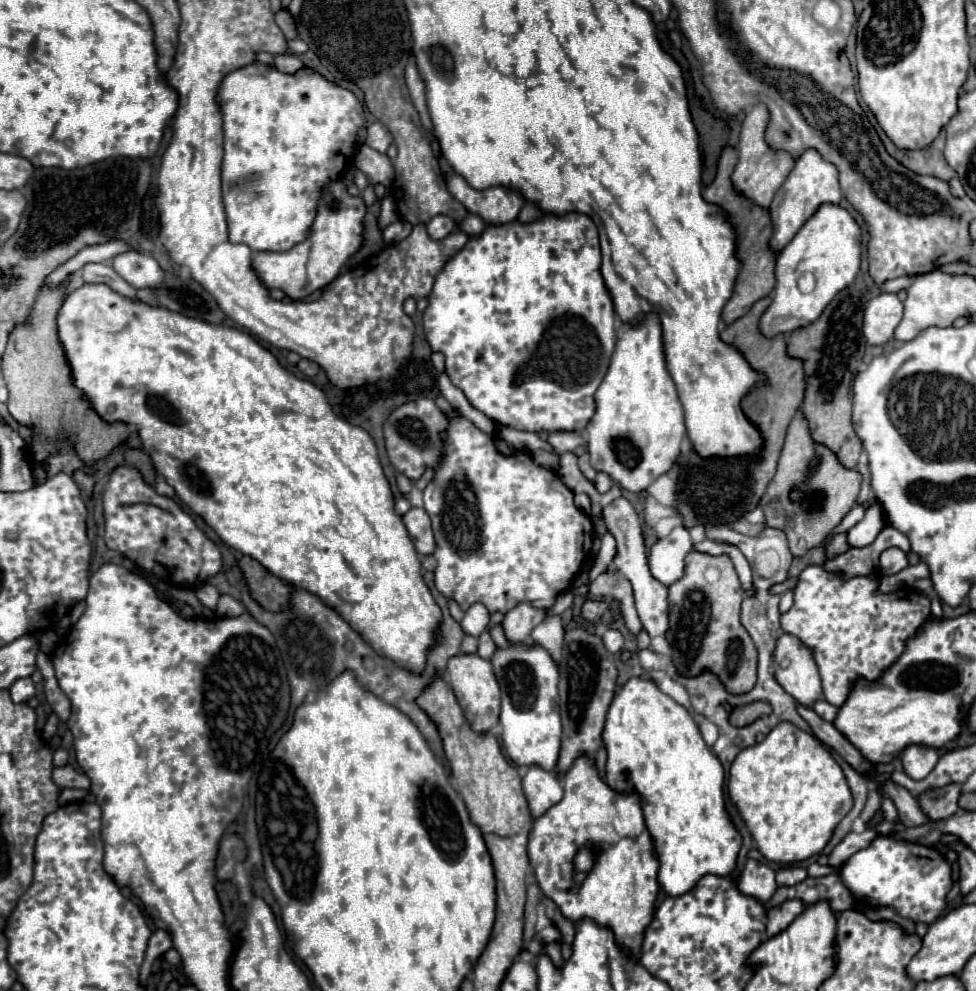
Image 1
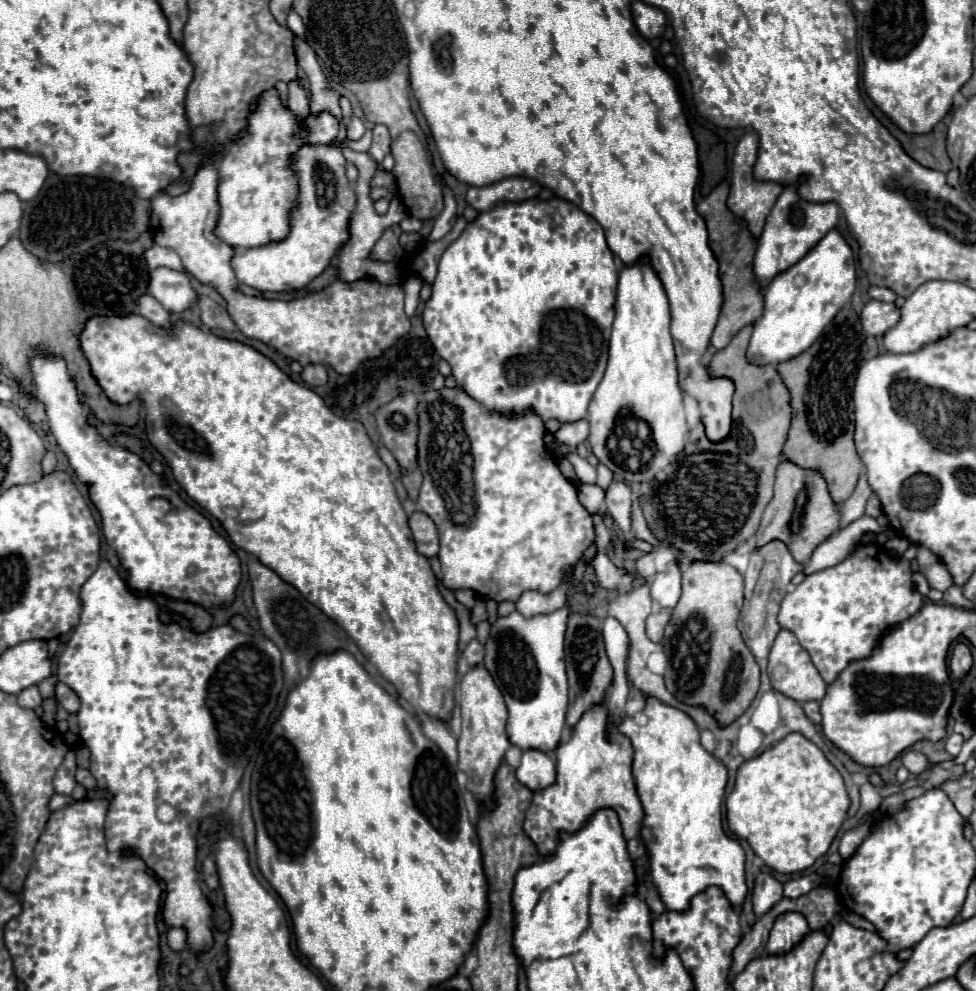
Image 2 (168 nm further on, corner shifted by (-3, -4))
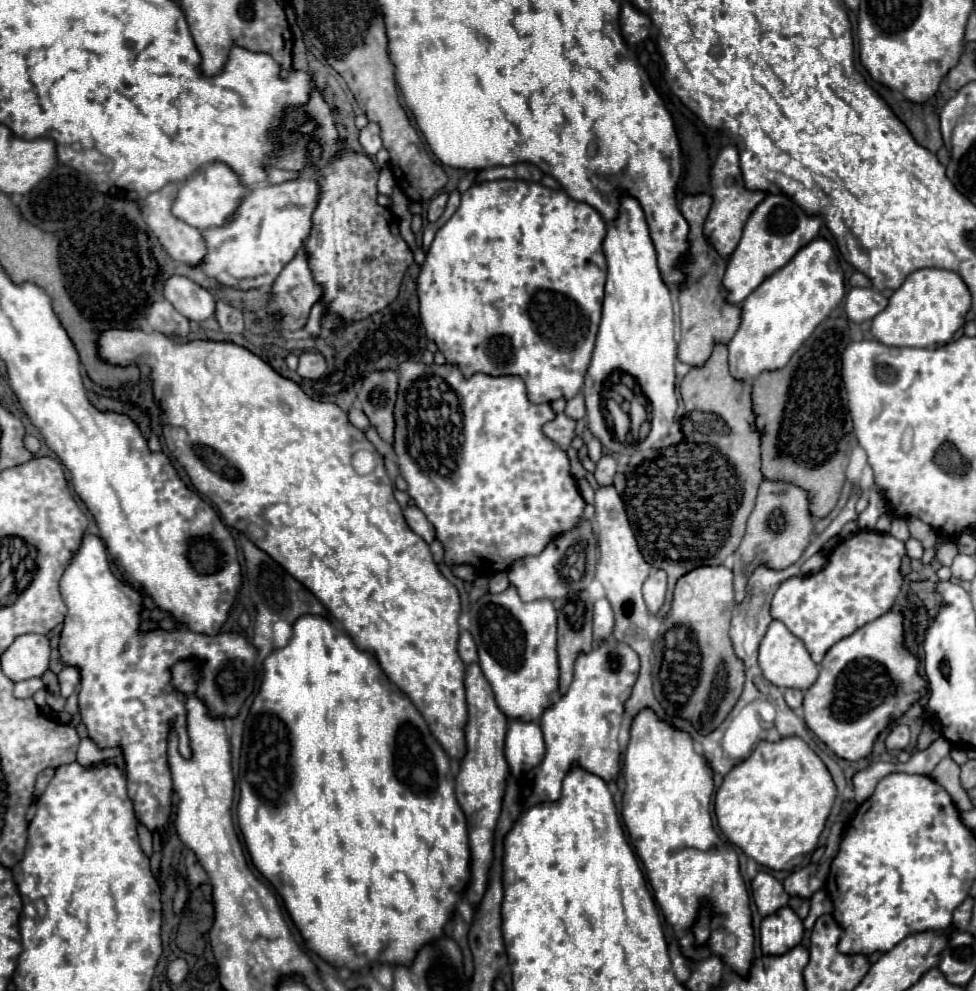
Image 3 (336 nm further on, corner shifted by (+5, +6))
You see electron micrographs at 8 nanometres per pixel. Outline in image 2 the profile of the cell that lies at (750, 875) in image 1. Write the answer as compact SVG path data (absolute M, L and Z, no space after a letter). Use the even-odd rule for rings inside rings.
M760 872L756 876L756 886L752 892L756 916L764 916L774 904L778 904L778 900L782 900L782 884L768 872Z

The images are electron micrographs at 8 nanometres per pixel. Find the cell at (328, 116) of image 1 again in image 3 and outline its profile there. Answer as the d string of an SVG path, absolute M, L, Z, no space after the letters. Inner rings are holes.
M222 162L208 164L194 176L190 176L186 182L182 182L176 202L172 206L172 212L176 218L182 218L186 224L198 228L198 230L208 230L208 228L218 228L230 222L242 204L242 198L246 194L246 186L242 184L240 176Z

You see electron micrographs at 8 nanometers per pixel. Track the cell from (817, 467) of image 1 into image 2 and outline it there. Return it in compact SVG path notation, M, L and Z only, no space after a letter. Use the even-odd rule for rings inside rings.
M782 460L776 472L774 498L766 506L754 538L756 548L766 546L770 540L782 540L790 548L792 558L800 564L806 564L816 546L838 530L838 520L840 512L828 494L824 478L814 470L804 470L788 460Z

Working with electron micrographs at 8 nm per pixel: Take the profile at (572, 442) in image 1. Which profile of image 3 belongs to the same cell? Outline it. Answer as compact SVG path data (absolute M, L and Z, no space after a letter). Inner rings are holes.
M582 394L574 396L572 400L568 400L564 414L566 414L568 418L572 418L572 420L580 420L580 418L584 418L586 410L584 410L584 398L582 398Z

